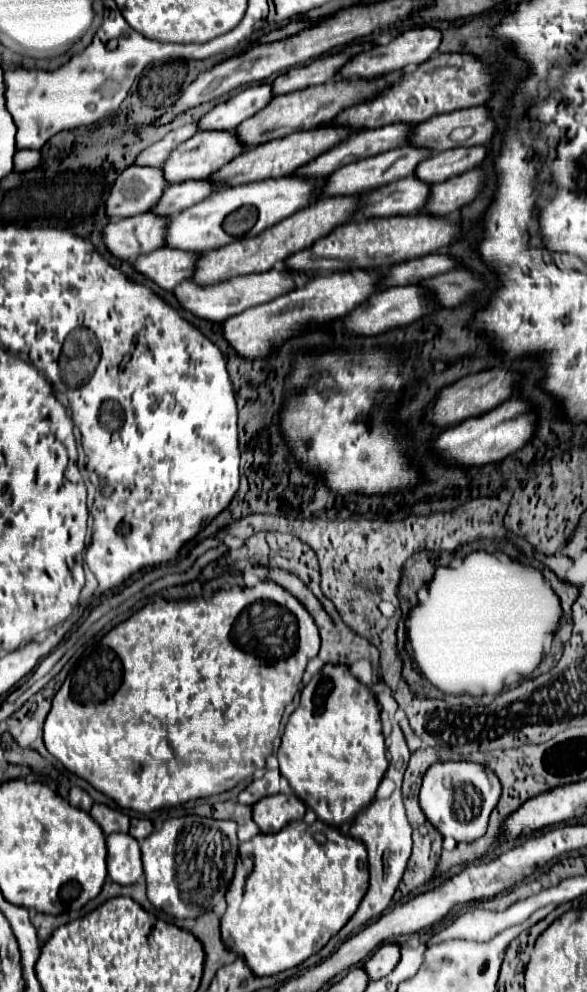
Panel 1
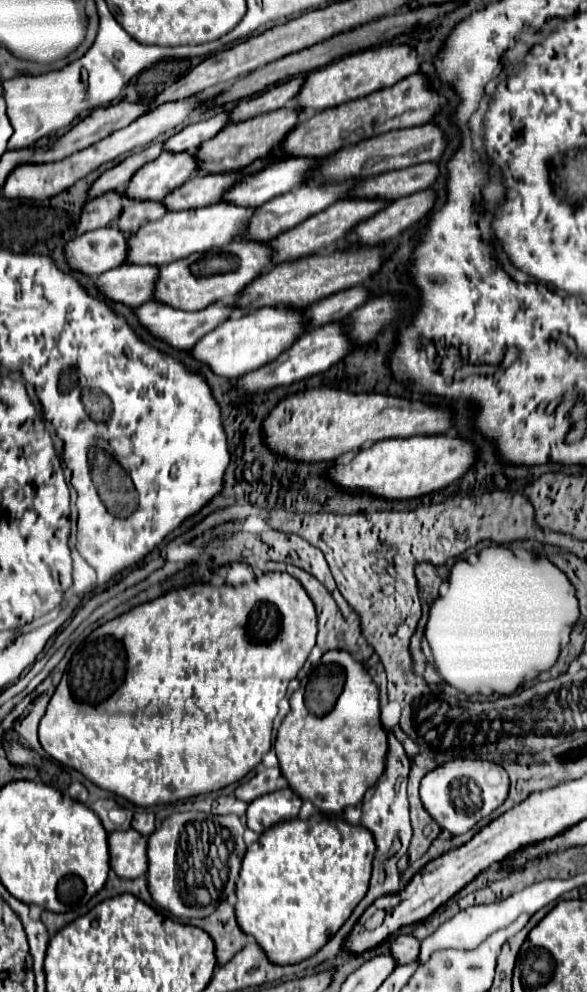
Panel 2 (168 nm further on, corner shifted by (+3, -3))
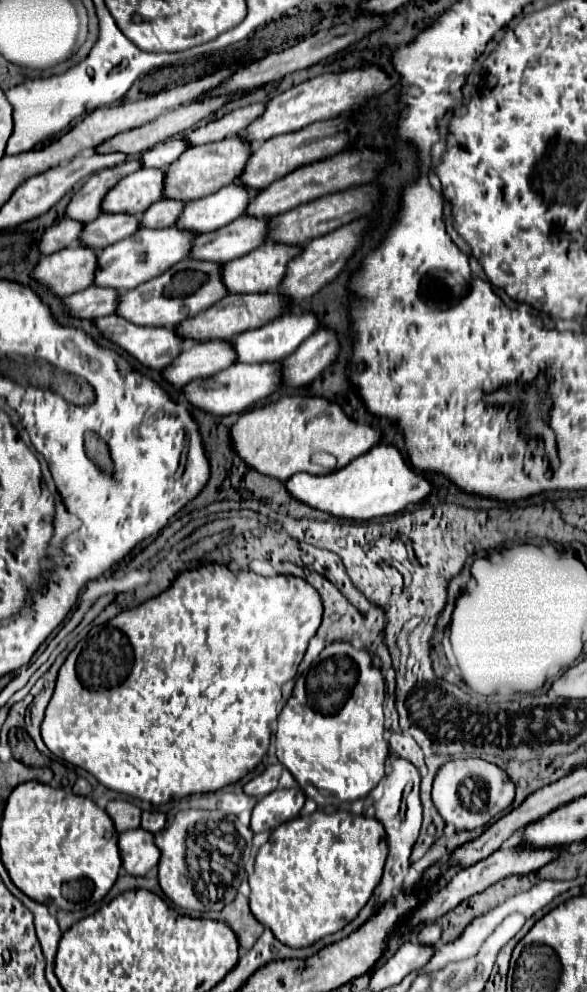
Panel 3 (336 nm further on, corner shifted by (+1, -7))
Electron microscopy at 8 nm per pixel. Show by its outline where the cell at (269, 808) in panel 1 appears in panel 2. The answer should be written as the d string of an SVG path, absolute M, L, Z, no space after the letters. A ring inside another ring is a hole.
M279 789L257 797L247 807L247 827L255 833L263 833L269 827L285 819L295 819L301 809L301 797L293 789Z

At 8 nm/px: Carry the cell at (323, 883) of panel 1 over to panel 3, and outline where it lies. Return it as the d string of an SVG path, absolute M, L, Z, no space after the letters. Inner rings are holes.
M315 811L313 815L295 817L295 821L279 825L269 835L269 841L261 845L255 857L255 871L249 877L251 913L259 919L259 923L271 929L275 939L279 939L283 945L293 949L311 947L315 941L337 933L357 917L357 913L369 901L375 885L379 883L385 857L387 839L383 825L375 817L355 817L349 811Z

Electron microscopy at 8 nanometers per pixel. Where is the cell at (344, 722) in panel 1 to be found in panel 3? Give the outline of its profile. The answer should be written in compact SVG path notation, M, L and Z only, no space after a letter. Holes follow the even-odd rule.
M343 641L337 645L327 645L321 651L311 669L305 673L305 683L303 677L297 679L293 695L283 705L277 719L277 759L291 771L305 795L317 805L333 803L337 807L341 803L365 797L385 777L387 741L383 739L383 699L385 681L381 671L371 663L371 657L365 651L357 651L351 643Z

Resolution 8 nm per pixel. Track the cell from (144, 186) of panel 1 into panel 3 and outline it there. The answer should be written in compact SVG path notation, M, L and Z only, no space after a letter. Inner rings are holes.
M65 217L63 221L59 221L59 225L53 225L51 229L47 229L43 241L39 243L39 249L43 249L43 255L51 255L65 247L77 245L79 237L83 233L83 227L85 227L85 223Z

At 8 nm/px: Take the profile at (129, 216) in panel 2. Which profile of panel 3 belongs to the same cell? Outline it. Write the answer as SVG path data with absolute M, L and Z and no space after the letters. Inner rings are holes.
M101 213L95 221L87 223L87 229L83 231L81 243L91 245L93 249L105 249L135 231L141 229L141 221L135 215L129 213Z

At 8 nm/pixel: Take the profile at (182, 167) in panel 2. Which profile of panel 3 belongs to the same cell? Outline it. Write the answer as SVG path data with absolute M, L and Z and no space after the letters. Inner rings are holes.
M139 169L127 175L103 201L103 211L135 213L141 217L149 205L163 199L165 173L161 169Z

